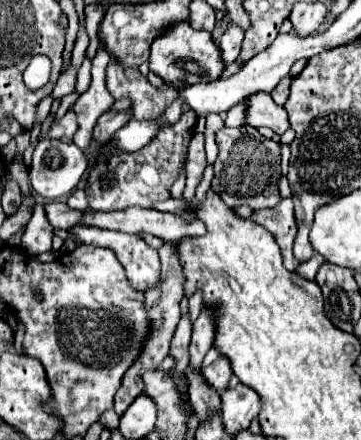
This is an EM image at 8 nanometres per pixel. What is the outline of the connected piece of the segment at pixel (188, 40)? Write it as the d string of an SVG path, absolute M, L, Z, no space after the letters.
M183 20L183 22L173 24L173 28L167 28L163 34L159 34L155 38L155 42L151 44L149 70L153 74L157 74L159 78L163 78L171 86L177 86L179 82L183 82L183 84L197 84L197 82L213 82L213 80L217 80L219 74L223 72L223 62L221 62L219 48L217 48L217 44L211 38L211 32L207 32L207 30L195 30L189 24L189 20Z

